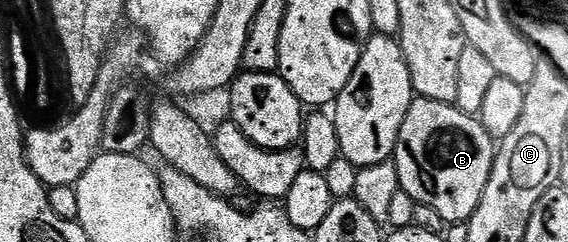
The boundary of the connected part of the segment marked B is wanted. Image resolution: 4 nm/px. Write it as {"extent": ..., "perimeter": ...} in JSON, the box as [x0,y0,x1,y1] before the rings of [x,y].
{"extent":[393,96,497,222],"perimeter":[[[416,96],[401,123],[393,160],[399,176],[399,188],[408,193],[416,205],[437,211],[440,222],[470,221],[485,183],[493,171],[497,152],[496,142],[485,131],[478,116],[433,99]]]}

